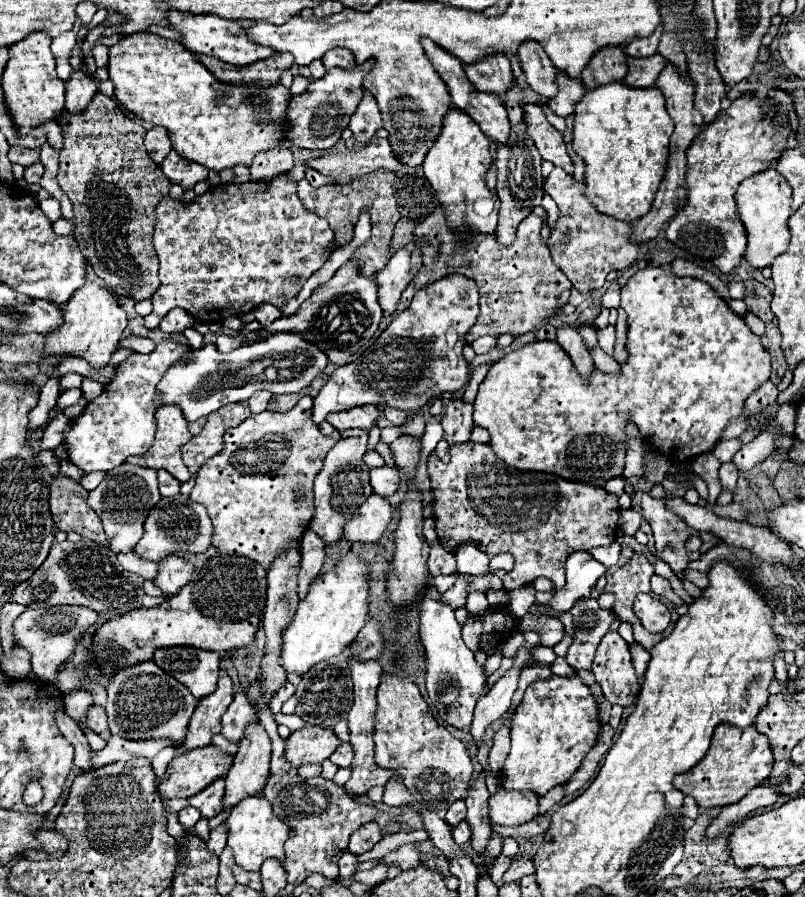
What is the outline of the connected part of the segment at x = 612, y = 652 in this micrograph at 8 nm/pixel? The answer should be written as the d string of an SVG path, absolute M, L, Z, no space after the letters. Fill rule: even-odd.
M607 632L597 648L597 656L593 662L593 674L603 690L603 696L611 704L633 706L641 684L631 666L631 654L627 642L619 636L619 632Z

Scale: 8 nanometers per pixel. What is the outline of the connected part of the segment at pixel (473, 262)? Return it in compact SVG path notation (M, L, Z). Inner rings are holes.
M435 208L433 214L415 228L415 242L421 244L423 266L417 272L415 280L405 288L399 310L405 310L411 304L413 294L427 284L449 274L463 274L477 284L481 306L477 322L467 332L469 344L479 336L519 336L539 328L543 320L551 318L567 304L571 292L569 280L561 270L557 270L547 244L539 236L541 226L543 218L531 214L519 224L517 238L511 246L501 246L493 234L473 234L469 238L469 244L461 244L461 240L457 240L457 236L449 232L451 228L445 222L443 210Z

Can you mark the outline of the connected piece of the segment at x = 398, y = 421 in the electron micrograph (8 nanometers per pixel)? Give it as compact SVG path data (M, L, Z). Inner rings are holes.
M387 406L383 412L385 412L385 418L387 418L393 426L401 426L401 424L405 422L405 418L407 418L407 414L405 414L403 410L397 410L397 408L389 408L389 406Z

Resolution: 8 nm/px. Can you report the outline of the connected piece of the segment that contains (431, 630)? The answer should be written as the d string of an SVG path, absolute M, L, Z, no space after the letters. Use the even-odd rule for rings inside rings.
M429 586L419 606L419 620L421 620L419 636L425 646L425 662L427 662L425 670L427 694L437 708L437 716L443 722L469 732L475 704L481 696L485 696L487 690L487 674L485 668L475 662L473 652L465 646L461 638L461 626L455 620L453 608L441 604L439 598L441 594L435 590L435 586Z

